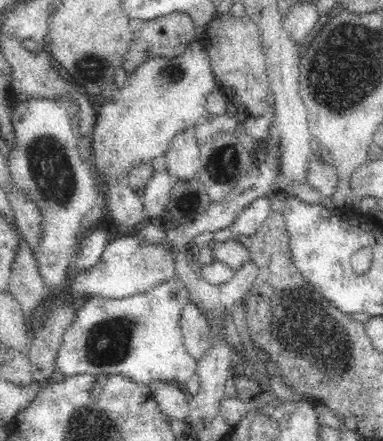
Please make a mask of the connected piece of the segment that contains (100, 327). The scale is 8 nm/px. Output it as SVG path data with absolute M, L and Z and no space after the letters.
M180 279L162 282L146 293L138 293L124 299L89 296L88 301L82 303L82 307L76 308L74 321L64 333L55 362L57 370L66 378L82 375L120 375L146 386L153 382L166 382L178 384L185 389L185 384L197 372L198 363L186 350L180 330L180 317L184 305L188 305L188 302L189 293Z

